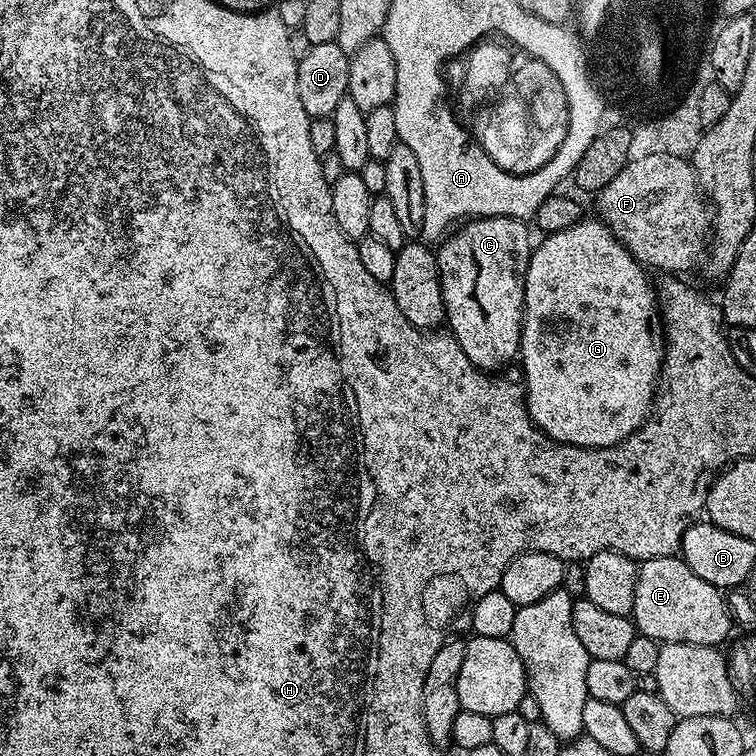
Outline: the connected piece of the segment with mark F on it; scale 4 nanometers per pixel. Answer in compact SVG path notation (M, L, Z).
M649 154L646 158L634 158L629 160L626 166L622 166L622 170L618 170L618 178L614 178L614 182L607 184L600 193L598 193L598 200L600 200L600 212L598 212L599 219L607 224L608 228L619 238L620 243L626 246L626 250L630 250L632 257L645 268L655 270L660 274L684 274L687 268L692 268L700 260L700 255L705 255L706 245L710 240L710 205L701 189L700 181L696 178L696 169L692 167L691 163L685 158L675 157L671 154Z

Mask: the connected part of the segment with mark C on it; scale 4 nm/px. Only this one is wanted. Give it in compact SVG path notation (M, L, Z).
M513 216L469 218L448 233L435 249L442 302L447 331L462 346L466 358L475 368L489 374L504 368L517 359L520 335L524 325L524 279L532 257L534 239L528 233L529 225Z

